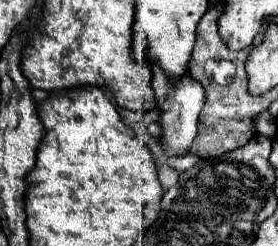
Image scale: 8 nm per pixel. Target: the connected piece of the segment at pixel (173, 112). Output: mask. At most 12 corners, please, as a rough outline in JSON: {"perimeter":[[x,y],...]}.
{"perimeter":[[152,64],[162,148],[184,154],[196,138],[204,88],[186,70]]}

